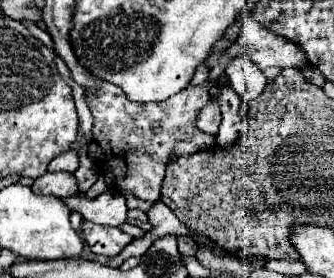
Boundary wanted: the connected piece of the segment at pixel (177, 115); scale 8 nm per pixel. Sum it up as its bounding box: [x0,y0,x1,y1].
[87,82,215,200]

